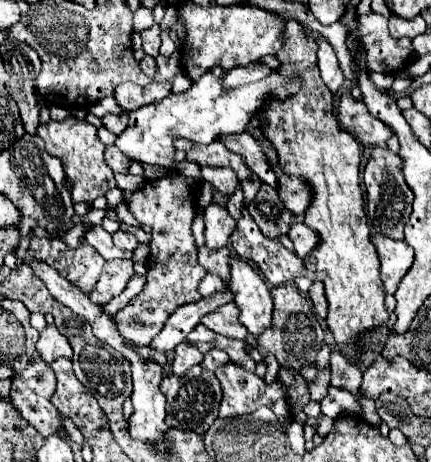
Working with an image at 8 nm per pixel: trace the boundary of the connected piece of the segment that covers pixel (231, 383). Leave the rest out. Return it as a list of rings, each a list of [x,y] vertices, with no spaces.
[[[230,362],[222,368],[216,370],[216,378],[220,380],[220,386],[222,386],[222,404],[220,404],[220,418],[230,418],[230,416],[246,416],[254,410],[258,410],[258,406],[264,406],[268,404],[270,410],[276,414],[276,418],[288,426],[292,422],[292,414],[290,414],[290,408],[288,408],[288,402],[286,402],[286,394],[282,390],[282,384],[276,380],[274,384],[266,384],[262,378],[258,378],[256,374],[244,370],[242,366]]]

